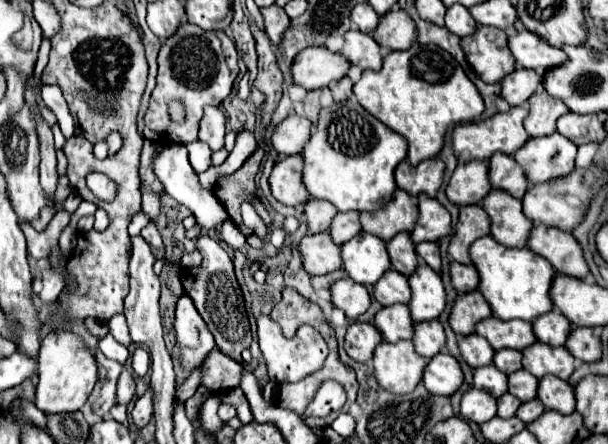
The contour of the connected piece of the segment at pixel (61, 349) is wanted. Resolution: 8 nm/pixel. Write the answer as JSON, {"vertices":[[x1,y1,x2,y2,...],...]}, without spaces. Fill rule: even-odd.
{"vertices":[[51,331,41,341,39,351,39,385,35,405,45,415,79,411,97,383,97,361,91,351,83,345,81,337,71,331]]}

